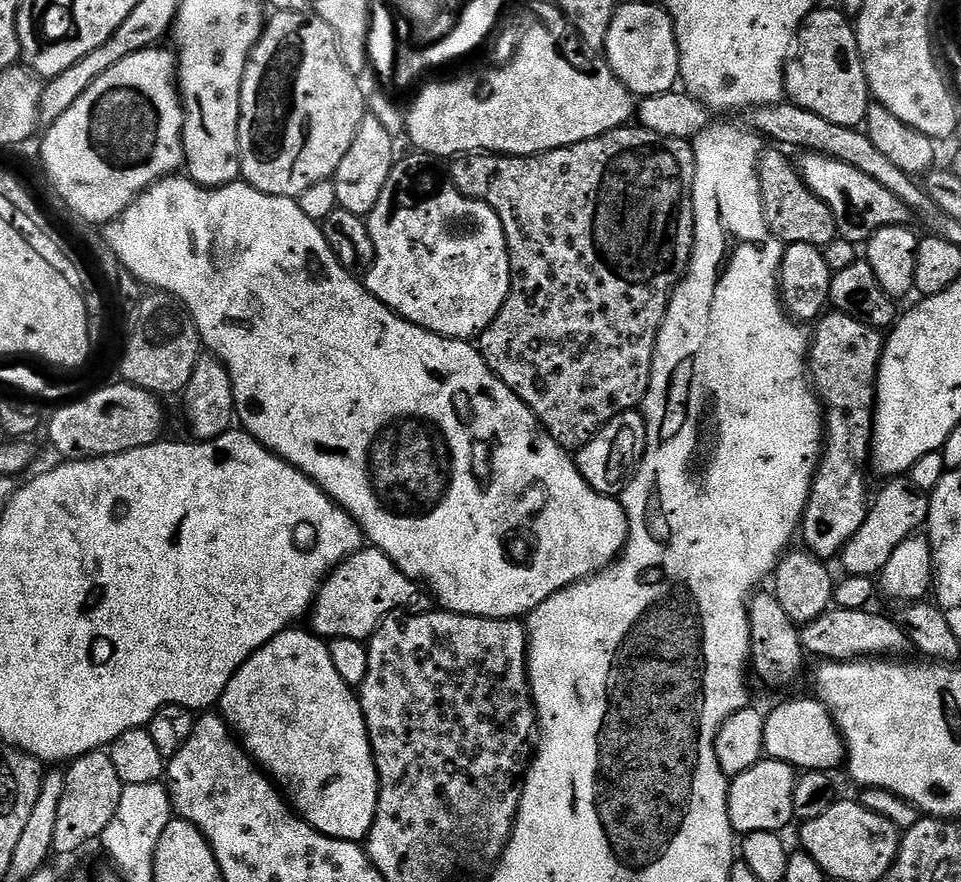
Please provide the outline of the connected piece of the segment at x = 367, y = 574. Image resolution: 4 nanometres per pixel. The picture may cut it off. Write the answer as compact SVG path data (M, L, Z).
M365 546L333 568L321 583L310 609L311 631L328 640L354 638L367 641L388 616L401 610L419 613L425 607L425 593L422 588L420 593L420 588L421 585L405 574L386 553Z

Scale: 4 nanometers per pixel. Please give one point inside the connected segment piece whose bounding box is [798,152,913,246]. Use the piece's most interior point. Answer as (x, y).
(861, 207)

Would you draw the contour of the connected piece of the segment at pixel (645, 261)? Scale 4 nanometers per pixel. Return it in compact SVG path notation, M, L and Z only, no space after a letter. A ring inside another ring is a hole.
M625 126L615 128L613 132L607 132L598 138L590 138L586 142L539 152L536 156L474 152L455 157L451 164L450 179L453 186L464 196L486 202L486 206L490 206L490 210L498 214L508 243L512 271L510 295L506 298L498 318L494 318L494 322L478 338L480 353L484 355L492 373L510 391L518 394L522 402L526 402L526 406L539 418L540 425L548 431L550 438L554 438L554 442L569 450L583 450L595 436L600 435L610 418L639 409L650 386L656 339L668 313L668 302L672 299L672 293L688 272L696 241L696 219L692 201L696 163L691 143L659 136L639 126Z

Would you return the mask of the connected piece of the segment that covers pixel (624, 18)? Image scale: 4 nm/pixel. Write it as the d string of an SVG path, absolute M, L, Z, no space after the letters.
M649 1L621 3L607 30L604 58L611 66L612 73L635 97L673 91L680 77L680 51L668 12Z

